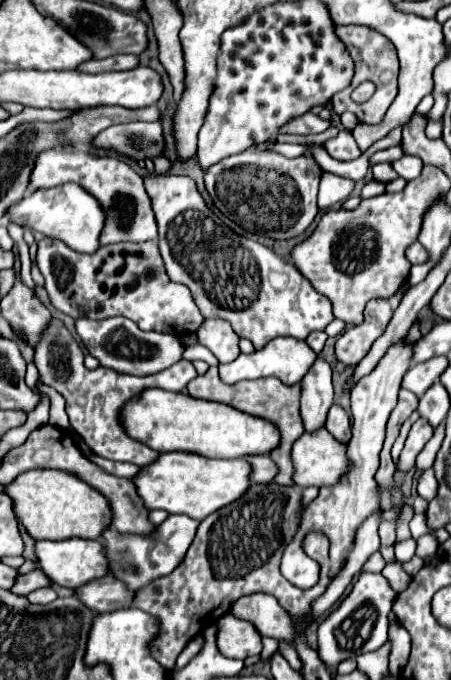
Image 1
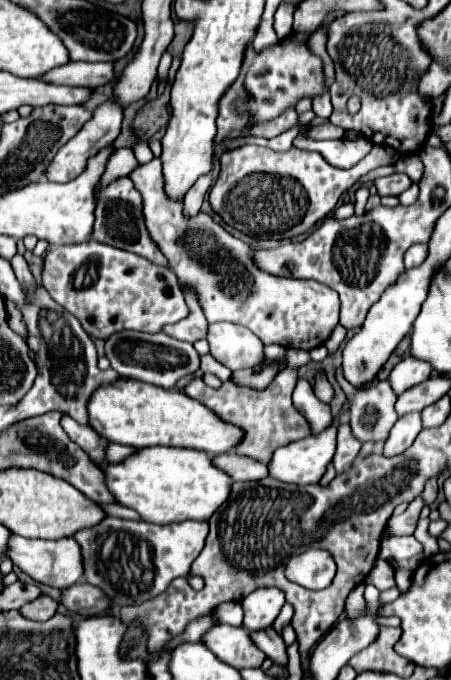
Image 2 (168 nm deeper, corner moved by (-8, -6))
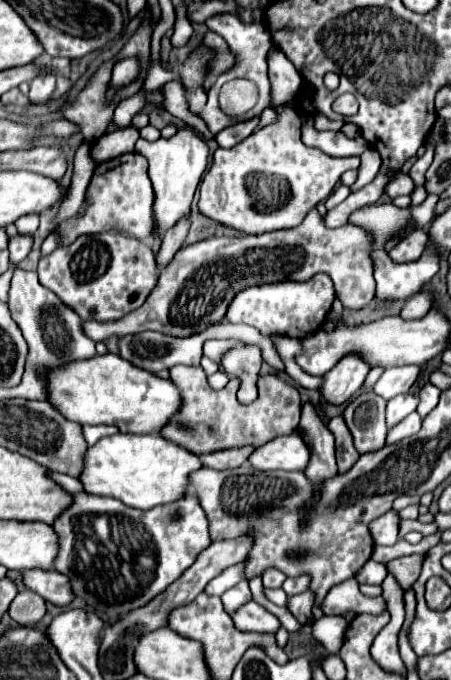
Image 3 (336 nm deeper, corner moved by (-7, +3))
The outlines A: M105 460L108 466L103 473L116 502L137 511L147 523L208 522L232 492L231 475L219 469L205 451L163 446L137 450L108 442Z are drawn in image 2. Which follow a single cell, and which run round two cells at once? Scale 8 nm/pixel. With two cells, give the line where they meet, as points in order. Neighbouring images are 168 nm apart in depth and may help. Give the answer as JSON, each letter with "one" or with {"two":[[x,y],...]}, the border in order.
{"A":{"two":[[137,450],[119,462],[108,464]]}}

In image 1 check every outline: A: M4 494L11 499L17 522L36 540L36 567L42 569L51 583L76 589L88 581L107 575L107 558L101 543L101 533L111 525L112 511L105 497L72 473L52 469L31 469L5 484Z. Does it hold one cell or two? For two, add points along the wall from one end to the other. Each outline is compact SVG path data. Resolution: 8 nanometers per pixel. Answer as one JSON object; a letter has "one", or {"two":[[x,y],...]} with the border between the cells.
{"A":{"two":[[99,539],[72,536],[61,540],[41,539],[36,541]]}}

